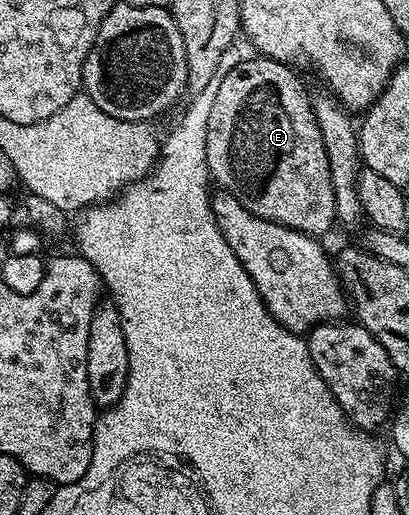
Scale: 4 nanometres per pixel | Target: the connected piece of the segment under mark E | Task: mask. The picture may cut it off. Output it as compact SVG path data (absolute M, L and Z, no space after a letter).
M256 57L243 59L241 65L226 75L209 112L209 129L205 137L207 169L210 178L214 182L216 179L222 190L233 193L249 213L306 235L323 237L337 223L333 181L329 177L325 141L321 141L312 96L307 96L306 89L291 71L294 70L286 63Z

